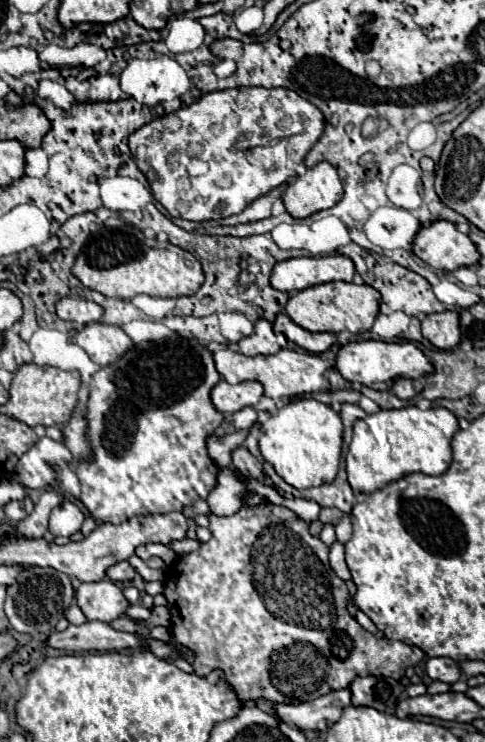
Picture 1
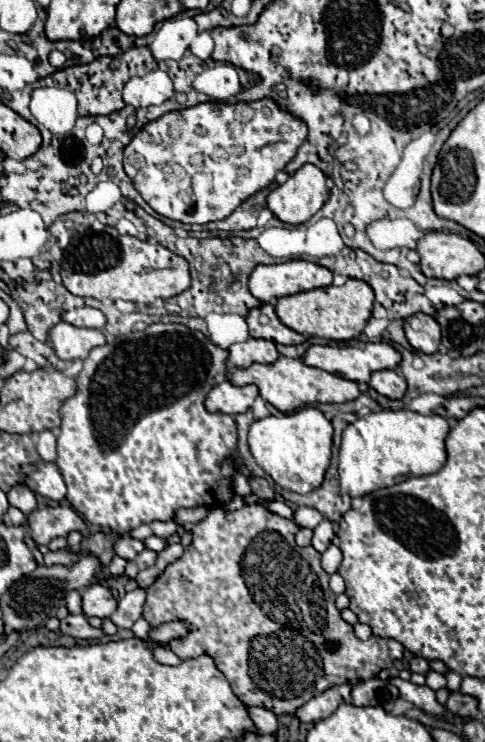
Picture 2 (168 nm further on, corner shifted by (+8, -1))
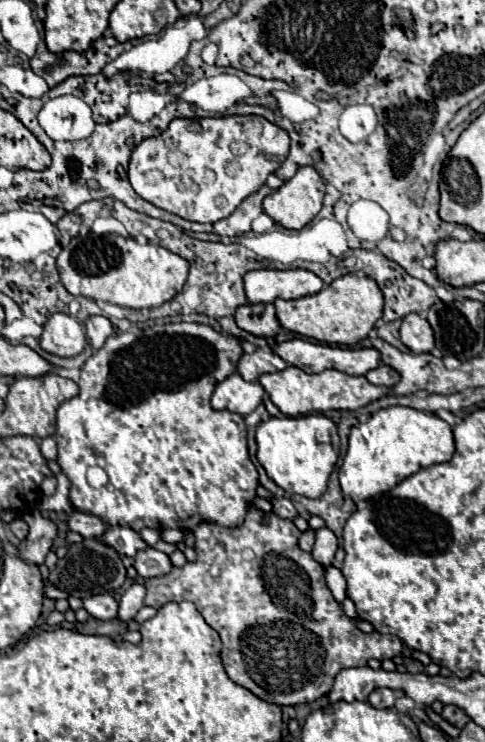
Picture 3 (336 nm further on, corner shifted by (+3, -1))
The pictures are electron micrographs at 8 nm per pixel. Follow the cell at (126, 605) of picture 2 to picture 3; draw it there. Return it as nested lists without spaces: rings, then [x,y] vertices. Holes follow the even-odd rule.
[[[132,584],[128,590],[124,590],[120,598],[118,620],[130,622],[136,616],[136,612],[144,606],[144,598],[146,598],[146,588],[142,584]]]

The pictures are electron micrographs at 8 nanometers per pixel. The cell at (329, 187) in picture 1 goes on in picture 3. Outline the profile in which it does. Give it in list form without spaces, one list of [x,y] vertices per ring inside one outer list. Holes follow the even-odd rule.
[[[302,166],[274,194],[266,196],[264,212],[284,228],[304,228],[322,208],[326,182],[312,166]]]

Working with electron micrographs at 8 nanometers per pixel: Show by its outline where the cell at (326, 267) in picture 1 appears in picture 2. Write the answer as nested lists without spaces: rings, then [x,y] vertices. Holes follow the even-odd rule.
[[[289,260],[283,264],[263,266],[259,264],[249,276],[249,290],[259,302],[269,302],[273,298],[307,292],[315,288],[325,288],[333,280],[333,274],[307,260]]]

